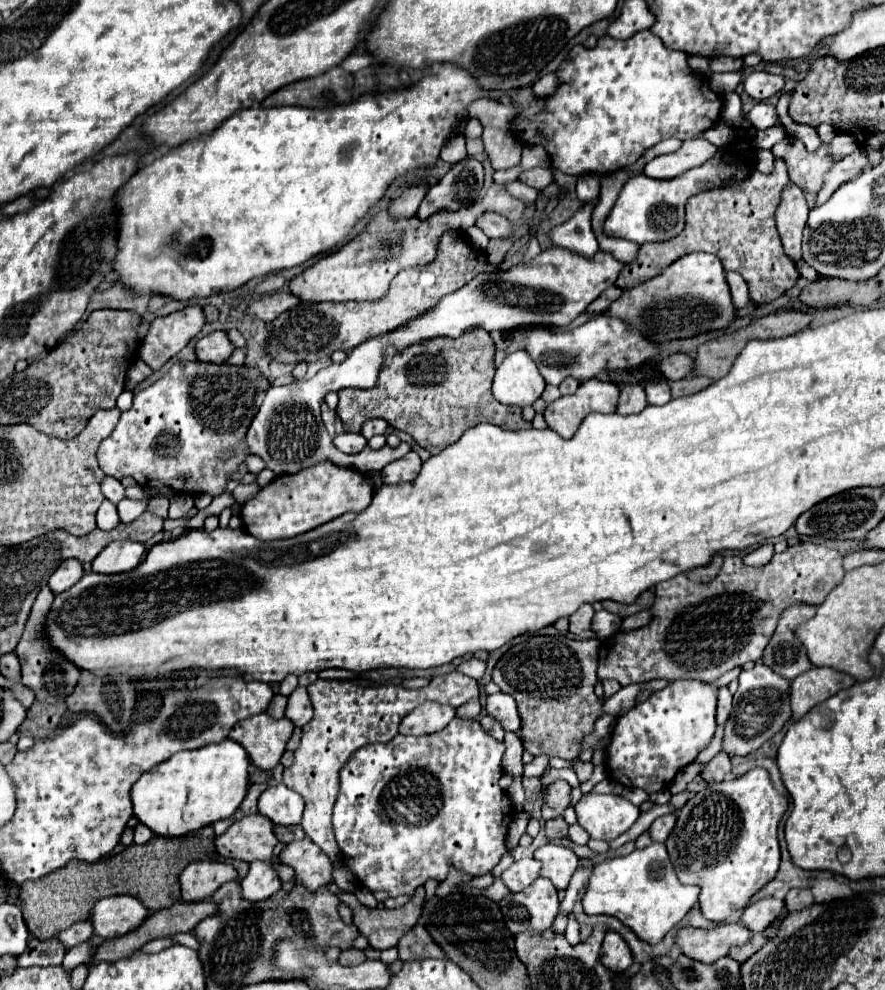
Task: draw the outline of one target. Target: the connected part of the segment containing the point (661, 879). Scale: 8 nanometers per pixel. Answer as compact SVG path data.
M651 843L649 847L635 849L633 853L625 855L625 857L613 857L613 859L607 859L607 861L595 865L589 885L587 885L587 893L583 897L583 909L587 915L599 915L599 913L615 915L629 929L633 929L639 939L653 945L653 943L659 943L691 911L691 907L697 903L697 897L699 897L699 887L683 885L677 879L665 845Z

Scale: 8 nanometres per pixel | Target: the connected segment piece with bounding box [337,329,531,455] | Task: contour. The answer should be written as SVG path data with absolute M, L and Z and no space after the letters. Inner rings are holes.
M471 329L459 339L431 339L419 345L411 345L401 353L387 355L383 369L379 373L377 385L370 390L359 390L345 388L338 391L337 415L343 421L345 431L359 433L363 423L369 419L385 419L391 427L401 429L409 433L415 443L419 443L423 449L427 449L431 455L441 453L447 445L455 443L469 427L477 423L493 423L505 431L517 431L517 429L527 429L531 423L525 423L521 417L519 407L509 407L501 405L493 395L491 395L491 379L495 373L493 367L493 355L495 355L495 345L489 333L481 329Z

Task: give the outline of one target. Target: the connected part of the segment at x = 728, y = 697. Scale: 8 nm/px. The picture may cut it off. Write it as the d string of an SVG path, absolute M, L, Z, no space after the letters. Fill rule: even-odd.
M727 687L719 689L719 703L717 703L716 721L719 725L725 725L733 709L733 695L729 693Z

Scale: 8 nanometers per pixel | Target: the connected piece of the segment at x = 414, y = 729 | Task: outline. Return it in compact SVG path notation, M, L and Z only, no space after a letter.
M425 701L417 709L413 709L399 725L401 735L425 735L433 731L441 731L451 719L455 719L457 709L433 701Z

